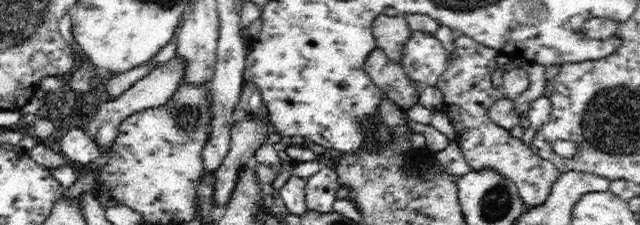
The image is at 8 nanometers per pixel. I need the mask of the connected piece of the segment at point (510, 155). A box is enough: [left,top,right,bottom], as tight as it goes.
[436,34,560,207]

